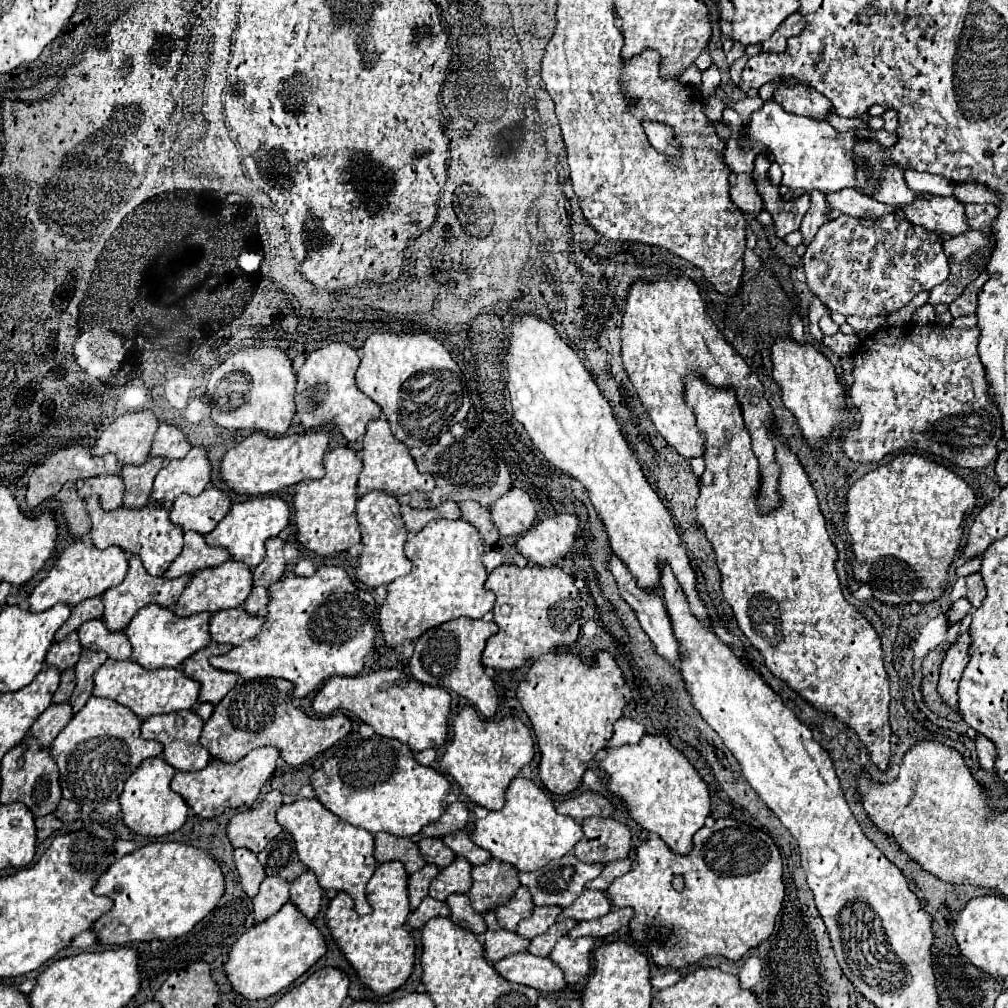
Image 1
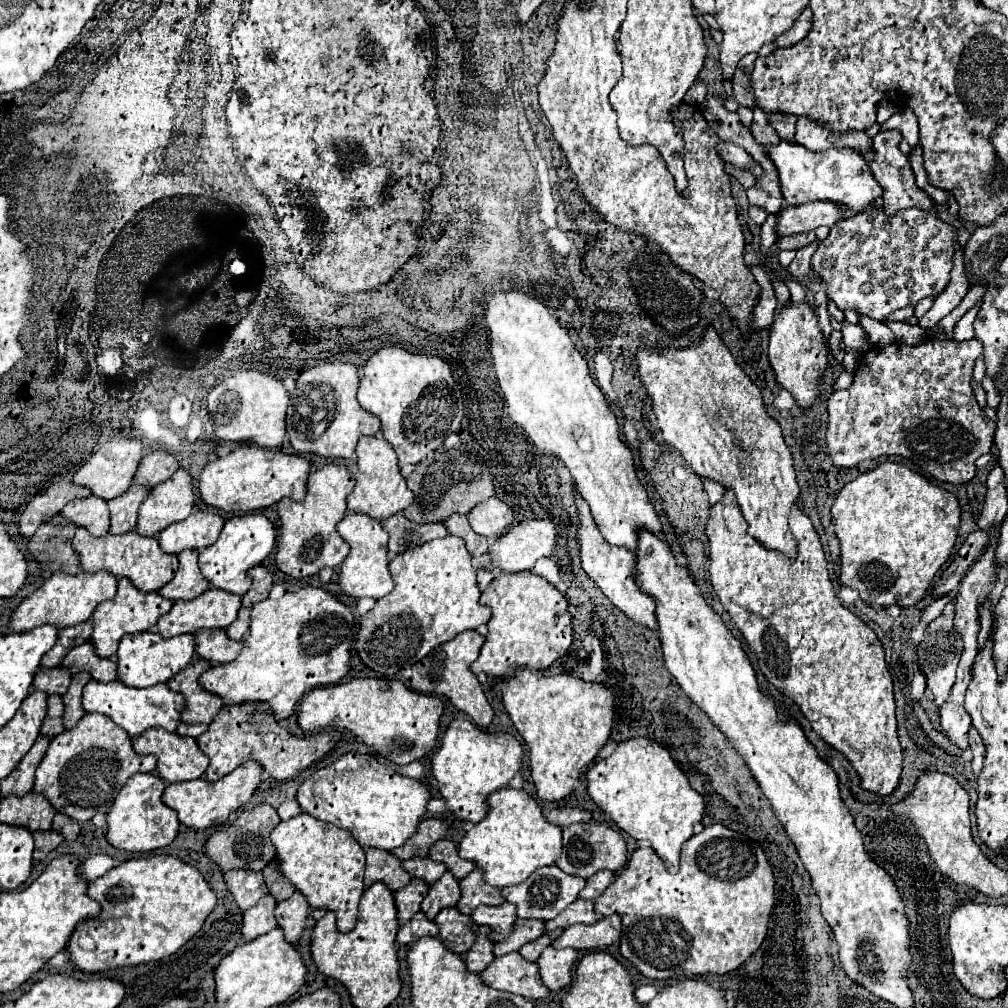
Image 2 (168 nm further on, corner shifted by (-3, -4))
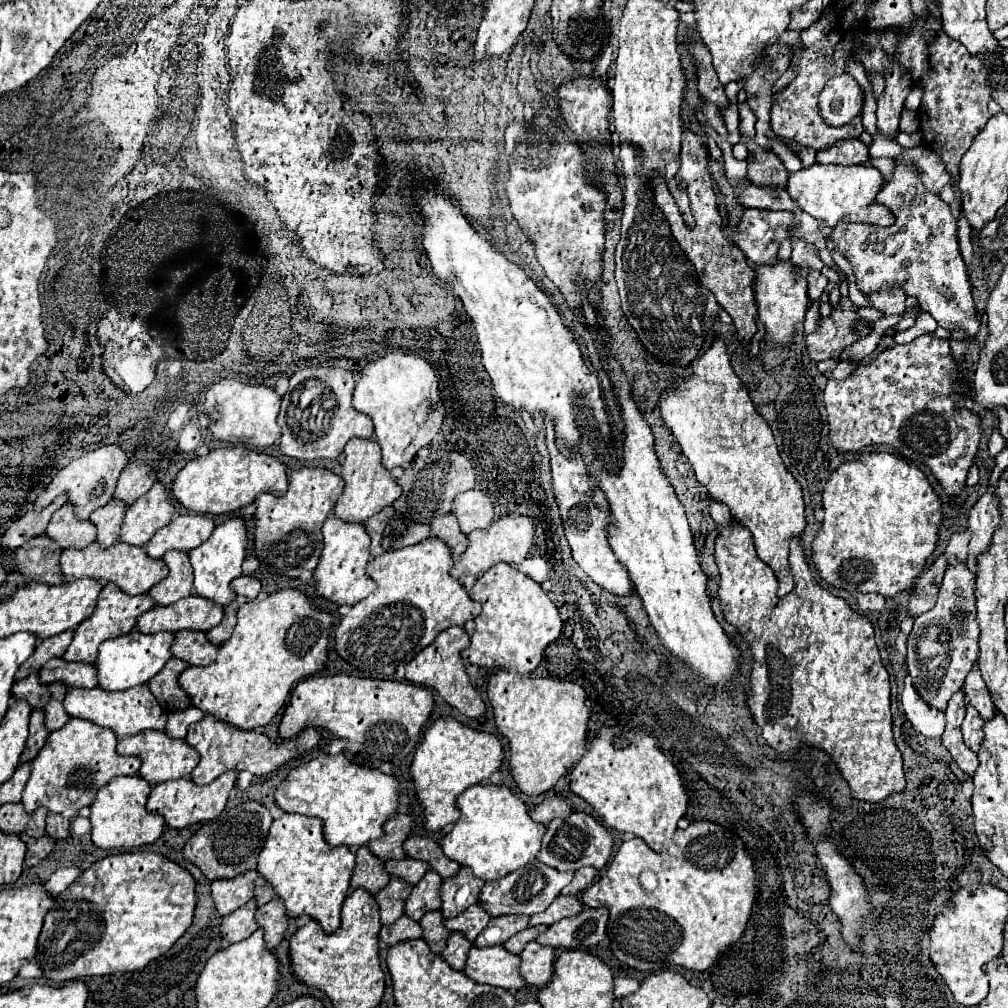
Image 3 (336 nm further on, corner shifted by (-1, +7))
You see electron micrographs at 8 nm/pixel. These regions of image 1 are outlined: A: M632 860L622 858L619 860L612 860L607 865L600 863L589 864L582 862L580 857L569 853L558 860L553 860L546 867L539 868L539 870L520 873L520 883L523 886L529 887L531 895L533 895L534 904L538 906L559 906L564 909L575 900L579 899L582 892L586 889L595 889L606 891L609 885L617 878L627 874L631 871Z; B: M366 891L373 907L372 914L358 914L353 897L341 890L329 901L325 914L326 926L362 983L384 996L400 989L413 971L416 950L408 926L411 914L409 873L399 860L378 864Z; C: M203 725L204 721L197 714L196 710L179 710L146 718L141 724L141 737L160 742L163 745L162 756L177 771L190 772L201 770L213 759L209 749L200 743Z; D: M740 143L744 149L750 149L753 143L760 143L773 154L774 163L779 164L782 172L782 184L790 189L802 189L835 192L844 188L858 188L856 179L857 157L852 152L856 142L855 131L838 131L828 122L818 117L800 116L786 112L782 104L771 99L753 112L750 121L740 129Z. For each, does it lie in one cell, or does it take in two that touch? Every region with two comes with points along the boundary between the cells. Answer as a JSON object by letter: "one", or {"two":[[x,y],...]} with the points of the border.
{"A":{"two":[[604,865],[601,871],[585,885],[586,888]]},"B":"one","C":"one","D":"one"}

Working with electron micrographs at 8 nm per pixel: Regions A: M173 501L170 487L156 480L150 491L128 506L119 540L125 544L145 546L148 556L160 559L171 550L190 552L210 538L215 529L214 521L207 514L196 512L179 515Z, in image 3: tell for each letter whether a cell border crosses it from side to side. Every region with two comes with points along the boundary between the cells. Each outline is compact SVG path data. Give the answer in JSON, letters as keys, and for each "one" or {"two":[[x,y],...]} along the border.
{"A":{"two":[[177,514],[166,525],[162,526],[147,541],[145,546]]}}

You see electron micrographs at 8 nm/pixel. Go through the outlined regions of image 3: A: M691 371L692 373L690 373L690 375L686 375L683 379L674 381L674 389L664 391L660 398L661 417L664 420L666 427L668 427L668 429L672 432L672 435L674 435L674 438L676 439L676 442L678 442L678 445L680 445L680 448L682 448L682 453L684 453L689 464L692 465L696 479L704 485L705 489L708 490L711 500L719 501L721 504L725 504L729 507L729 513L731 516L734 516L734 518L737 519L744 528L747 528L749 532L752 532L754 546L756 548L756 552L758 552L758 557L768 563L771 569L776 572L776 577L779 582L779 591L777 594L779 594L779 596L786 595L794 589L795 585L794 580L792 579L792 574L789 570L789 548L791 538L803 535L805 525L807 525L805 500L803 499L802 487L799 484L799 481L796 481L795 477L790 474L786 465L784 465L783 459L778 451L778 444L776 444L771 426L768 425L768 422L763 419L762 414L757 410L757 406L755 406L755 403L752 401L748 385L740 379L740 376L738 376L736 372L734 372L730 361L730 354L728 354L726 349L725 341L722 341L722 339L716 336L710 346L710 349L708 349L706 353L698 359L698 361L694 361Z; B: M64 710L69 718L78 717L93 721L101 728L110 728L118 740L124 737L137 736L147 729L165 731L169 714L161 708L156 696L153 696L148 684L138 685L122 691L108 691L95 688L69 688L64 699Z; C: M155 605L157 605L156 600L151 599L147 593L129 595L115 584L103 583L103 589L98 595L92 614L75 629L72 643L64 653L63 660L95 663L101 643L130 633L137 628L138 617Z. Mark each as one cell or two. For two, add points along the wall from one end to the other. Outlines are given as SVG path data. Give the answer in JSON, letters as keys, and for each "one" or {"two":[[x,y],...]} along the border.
{"A":"one","B":"one","C":"one"}

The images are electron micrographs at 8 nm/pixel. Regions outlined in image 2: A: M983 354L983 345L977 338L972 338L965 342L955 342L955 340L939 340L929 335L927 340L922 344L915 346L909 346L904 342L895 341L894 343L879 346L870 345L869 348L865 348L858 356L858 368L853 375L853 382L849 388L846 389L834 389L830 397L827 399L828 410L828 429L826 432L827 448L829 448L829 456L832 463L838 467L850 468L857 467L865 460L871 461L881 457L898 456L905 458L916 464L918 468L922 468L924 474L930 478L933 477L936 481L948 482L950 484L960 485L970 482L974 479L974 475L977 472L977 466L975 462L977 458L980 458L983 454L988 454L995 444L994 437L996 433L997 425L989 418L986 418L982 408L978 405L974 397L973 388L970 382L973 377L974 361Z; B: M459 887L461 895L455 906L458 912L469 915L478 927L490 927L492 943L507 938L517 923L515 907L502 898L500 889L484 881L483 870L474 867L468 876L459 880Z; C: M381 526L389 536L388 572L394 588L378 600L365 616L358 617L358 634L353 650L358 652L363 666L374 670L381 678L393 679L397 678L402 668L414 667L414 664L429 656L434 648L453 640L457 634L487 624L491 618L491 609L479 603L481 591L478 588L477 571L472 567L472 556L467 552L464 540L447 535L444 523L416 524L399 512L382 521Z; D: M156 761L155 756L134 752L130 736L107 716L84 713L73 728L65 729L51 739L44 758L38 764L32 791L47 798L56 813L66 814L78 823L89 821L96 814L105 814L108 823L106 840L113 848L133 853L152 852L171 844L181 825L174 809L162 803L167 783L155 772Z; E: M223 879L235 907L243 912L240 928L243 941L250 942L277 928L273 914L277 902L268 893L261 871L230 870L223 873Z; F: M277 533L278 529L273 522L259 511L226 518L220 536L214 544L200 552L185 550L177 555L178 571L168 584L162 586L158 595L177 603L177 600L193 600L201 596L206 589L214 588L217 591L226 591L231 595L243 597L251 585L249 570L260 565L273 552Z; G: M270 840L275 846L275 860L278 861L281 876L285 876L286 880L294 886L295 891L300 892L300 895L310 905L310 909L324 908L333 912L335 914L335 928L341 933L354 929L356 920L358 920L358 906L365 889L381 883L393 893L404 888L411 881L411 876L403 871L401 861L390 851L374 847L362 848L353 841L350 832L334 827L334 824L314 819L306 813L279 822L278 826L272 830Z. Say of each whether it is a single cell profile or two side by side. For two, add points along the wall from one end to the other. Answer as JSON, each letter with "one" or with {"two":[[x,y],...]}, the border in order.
{"A":"one","B":{"two":[[504,902],[498,905],[480,904],[469,915]]},"C":{"two":[[446,535],[425,541],[412,549],[407,549],[390,556]]},"D":{"two":[[154,772],[138,772],[131,776],[117,792],[105,814]]},"E":{"two":[[268,894],[262,896],[243,913]]},"F":{"two":[[200,552],[197,555],[197,565],[208,587]]},"G":{"two":[[363,848],[365,864],[362,873],[362,885],[365,888]]}}

